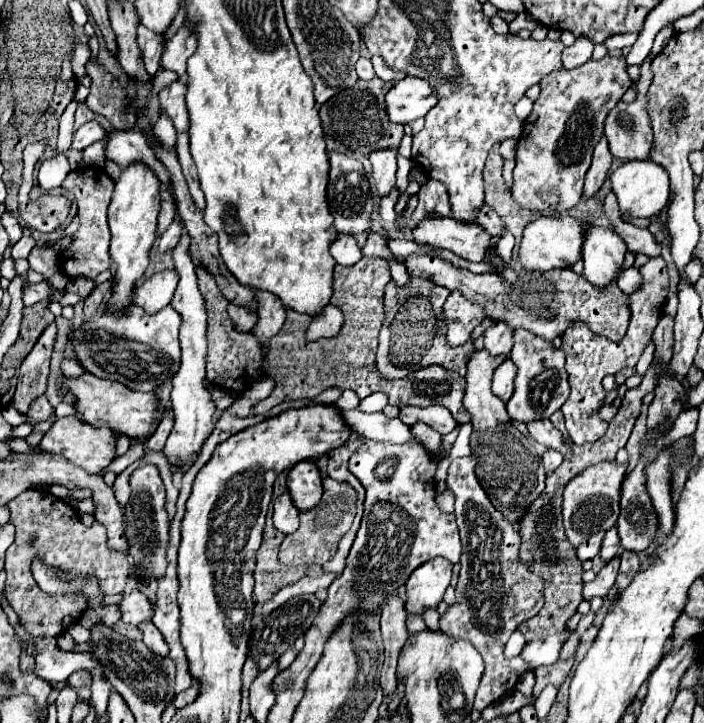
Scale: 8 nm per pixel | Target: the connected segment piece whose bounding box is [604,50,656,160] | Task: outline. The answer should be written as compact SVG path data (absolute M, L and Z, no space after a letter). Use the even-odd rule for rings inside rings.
M652 50L650 56L644 60L644 64L640 66L640 78L634 82L634 90L636 90L636 100L634 102L618 102L610 114L606 116L604 122L604 134L608 138L610 150L616 158L620 160L648 160L650 158L650 148L652 148L652 128L650 128L650 118L646 112L646 90L650 86L652 80L652 70L650 70L650 62L656 56L656 52Z

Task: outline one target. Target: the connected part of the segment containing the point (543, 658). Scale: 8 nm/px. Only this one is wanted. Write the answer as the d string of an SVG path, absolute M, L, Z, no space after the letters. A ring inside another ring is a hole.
M550 636L548 640L534 640L530 642L530 648L522 650L522 660L528 662L532 668L538 666L550 666L558 660L560 646L568 640L568 636Z

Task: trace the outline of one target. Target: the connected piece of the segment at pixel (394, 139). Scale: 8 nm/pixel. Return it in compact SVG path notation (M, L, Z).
M374 78L370 82L358 80L352 88L346 88L340 94L336 94L334 98L330 98L326 104L320 106L320 120L322 120L324 134L364 156L368 156L376 150L398 148L398 144L404 136L404 130L400 124L392 124L386 118L384 94L390 90L390 86L392 86L392 82L384 82L380 78Z

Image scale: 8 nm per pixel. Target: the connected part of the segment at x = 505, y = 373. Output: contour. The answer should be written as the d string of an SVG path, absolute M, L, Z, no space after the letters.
M504 360L494 376L492 376L492 392L500 396L504 402L510 400L510 394L514 392L514 378L516 378L516 366L512 360Z

